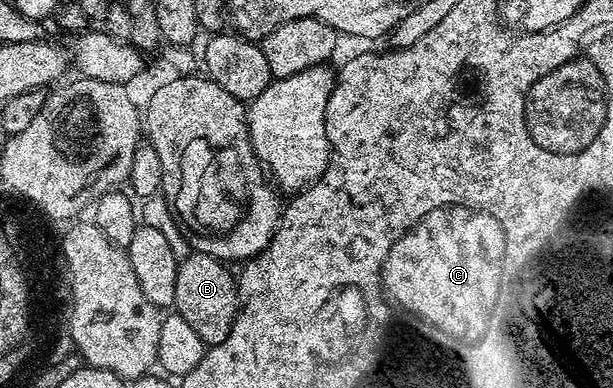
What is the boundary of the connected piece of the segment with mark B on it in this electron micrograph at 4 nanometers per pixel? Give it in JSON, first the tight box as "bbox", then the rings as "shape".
{"bbox":[173,252,239,346],"shape":[[[192,252],[177,267],[177,288],[173,291],[175,300],[173,309],[201,335],[204,346],[223,345],[225,339],[229,339],[229,331],[233,331],[233,323],[239,314],[239,282],[234,272],[230,273],[228,266],[220,261],[218,257],[211,257],[208,253]]]}

